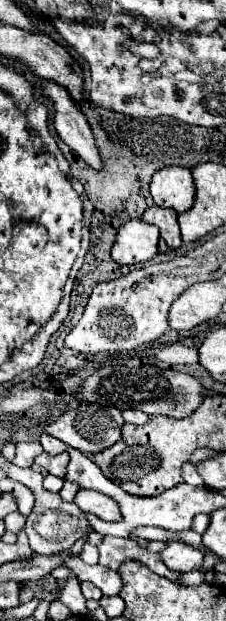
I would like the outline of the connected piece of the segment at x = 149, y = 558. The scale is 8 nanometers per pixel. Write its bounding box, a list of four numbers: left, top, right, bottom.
[99,537,167,577]

